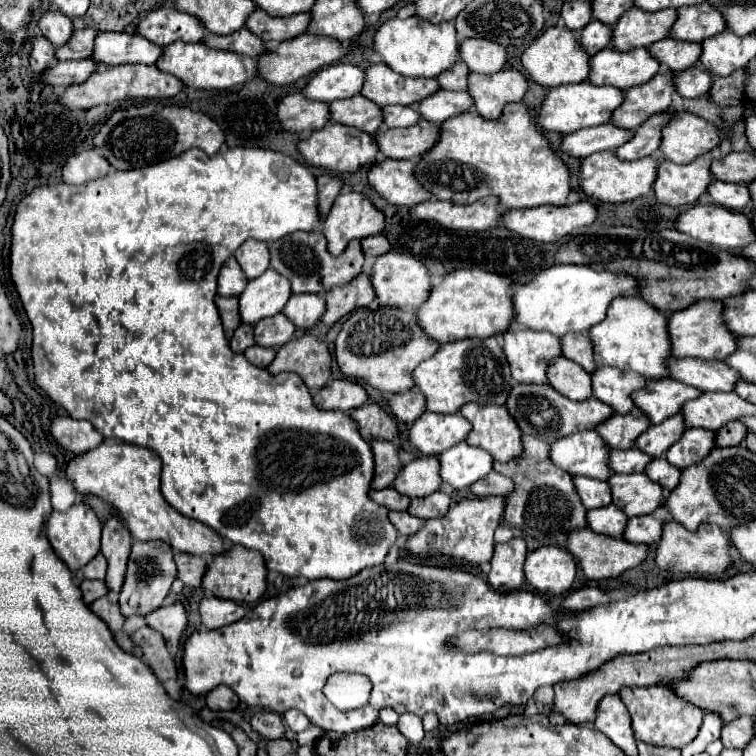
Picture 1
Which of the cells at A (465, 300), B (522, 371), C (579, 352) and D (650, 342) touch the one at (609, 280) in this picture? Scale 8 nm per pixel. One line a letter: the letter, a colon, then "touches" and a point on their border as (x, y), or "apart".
A: touches (512, 303)
B: touches (545, 331)
C: touches (573, 331)
D: touches (608, 307)

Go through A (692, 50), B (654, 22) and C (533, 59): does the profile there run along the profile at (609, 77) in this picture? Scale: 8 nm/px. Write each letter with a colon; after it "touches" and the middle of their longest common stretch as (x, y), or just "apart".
A: touches (654, 57)
B: touches (627, 50)
C: touches (589, 67)

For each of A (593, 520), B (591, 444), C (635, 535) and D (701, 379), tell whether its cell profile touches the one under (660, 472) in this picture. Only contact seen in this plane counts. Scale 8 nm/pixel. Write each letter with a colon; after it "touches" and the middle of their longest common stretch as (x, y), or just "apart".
A: apart
B: apart
C: apart
D: apart

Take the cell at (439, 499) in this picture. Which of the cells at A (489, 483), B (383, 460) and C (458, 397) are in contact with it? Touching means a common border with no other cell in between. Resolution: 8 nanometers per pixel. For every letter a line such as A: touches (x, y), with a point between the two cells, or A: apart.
A: apart
B: apart
C: apart

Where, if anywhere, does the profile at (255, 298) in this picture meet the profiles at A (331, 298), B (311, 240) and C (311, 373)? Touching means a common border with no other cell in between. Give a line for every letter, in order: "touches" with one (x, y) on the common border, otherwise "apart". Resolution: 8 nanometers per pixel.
A: apart
B: touches (284, 276)
C: apart

